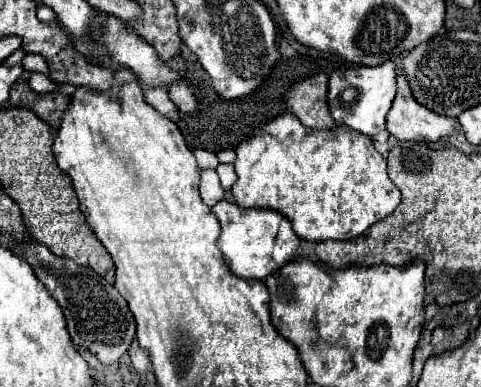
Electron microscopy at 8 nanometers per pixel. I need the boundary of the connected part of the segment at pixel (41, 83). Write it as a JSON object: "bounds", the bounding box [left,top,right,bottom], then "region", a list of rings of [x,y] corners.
{"bounds":[29,72,55,94],"region":[[[33,72],[31,78],[29,78],[29,86],[31,86],[35,92],[43,94],[43,92],[51,92],[51,90],[55,88],[55,82],[51,82],[49,78],[45,78],[41,72]]]}

